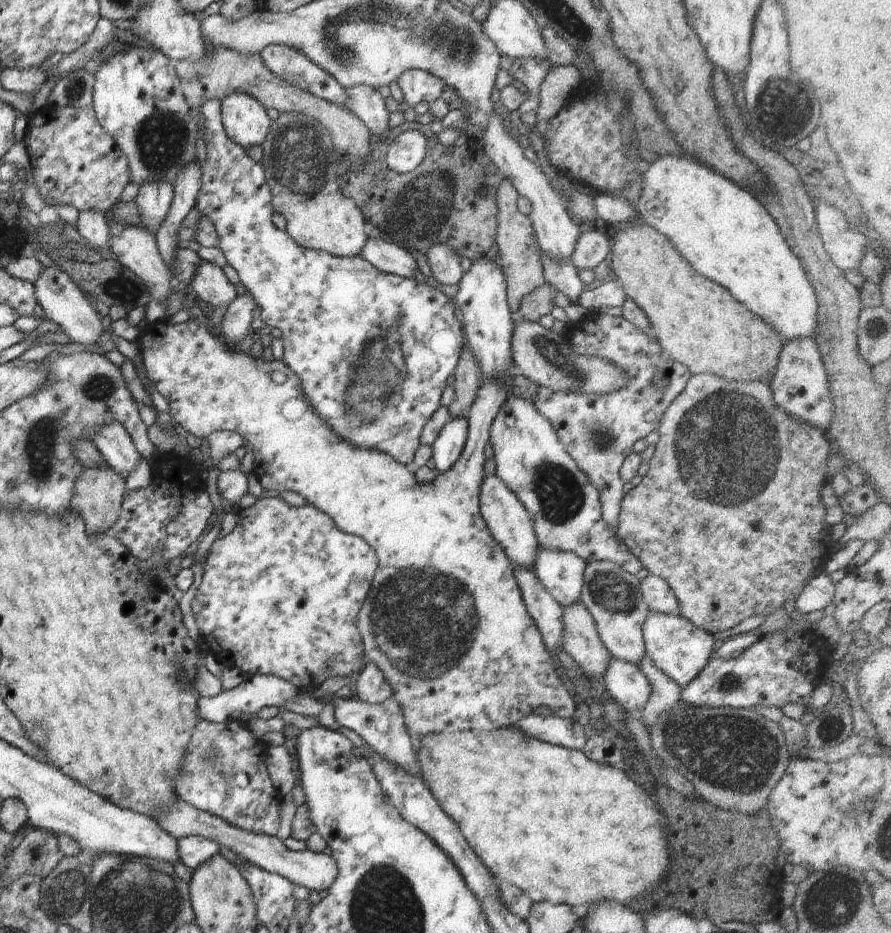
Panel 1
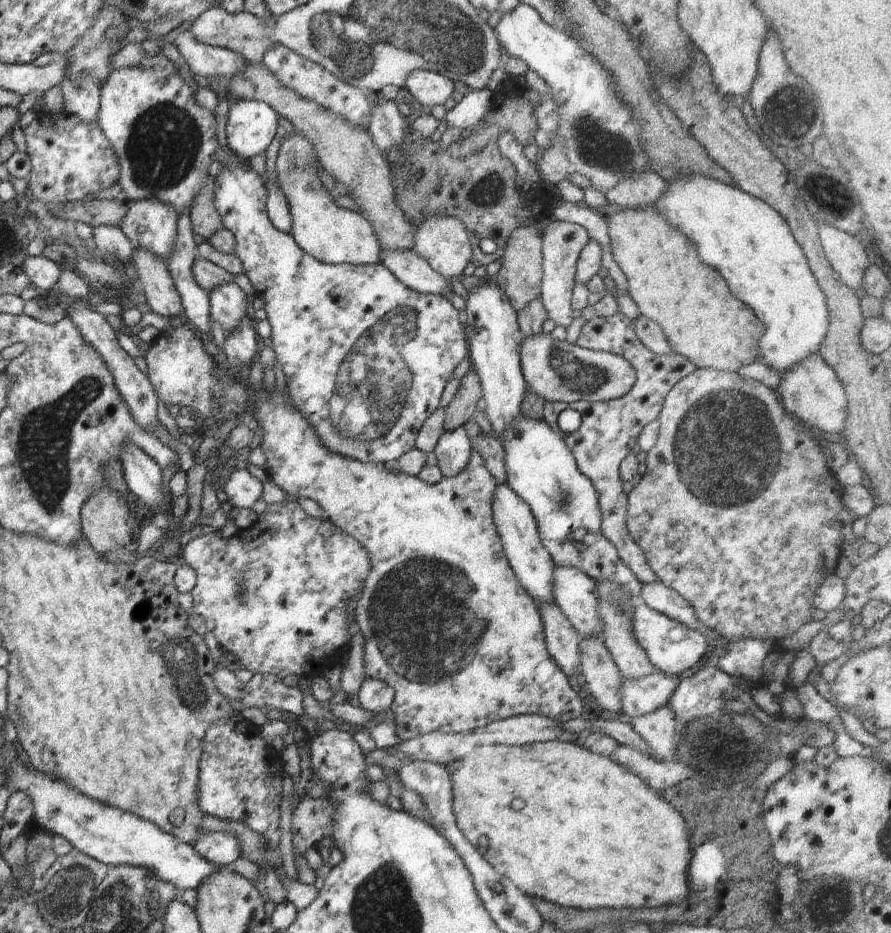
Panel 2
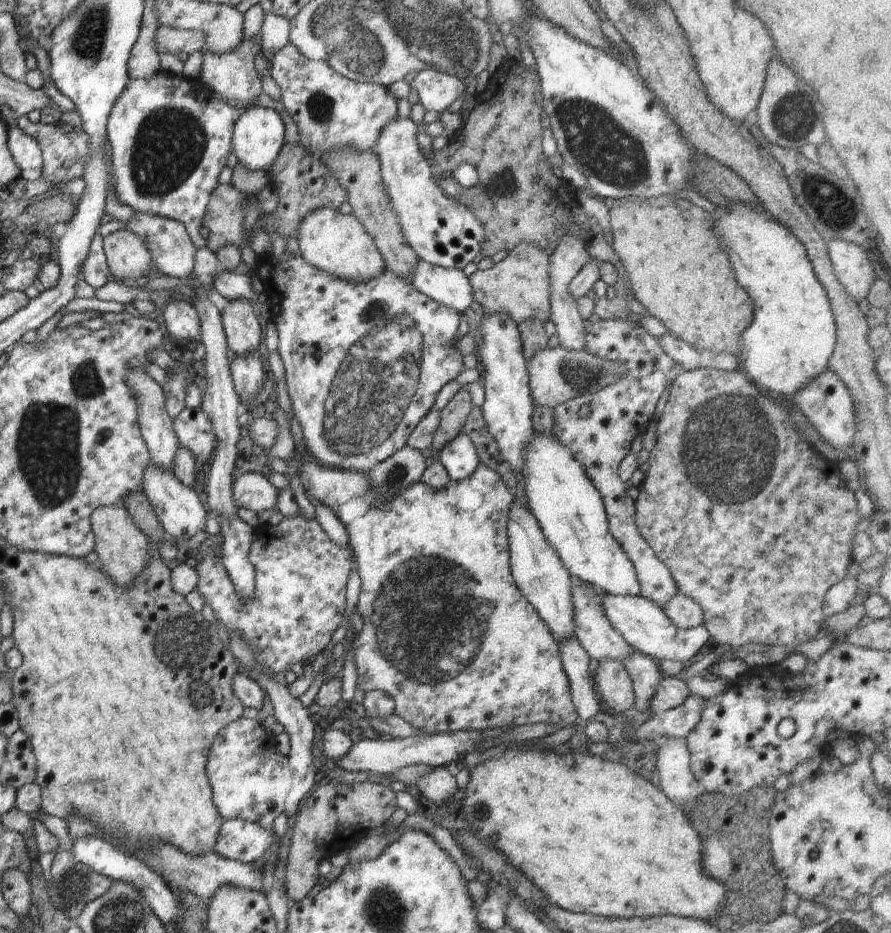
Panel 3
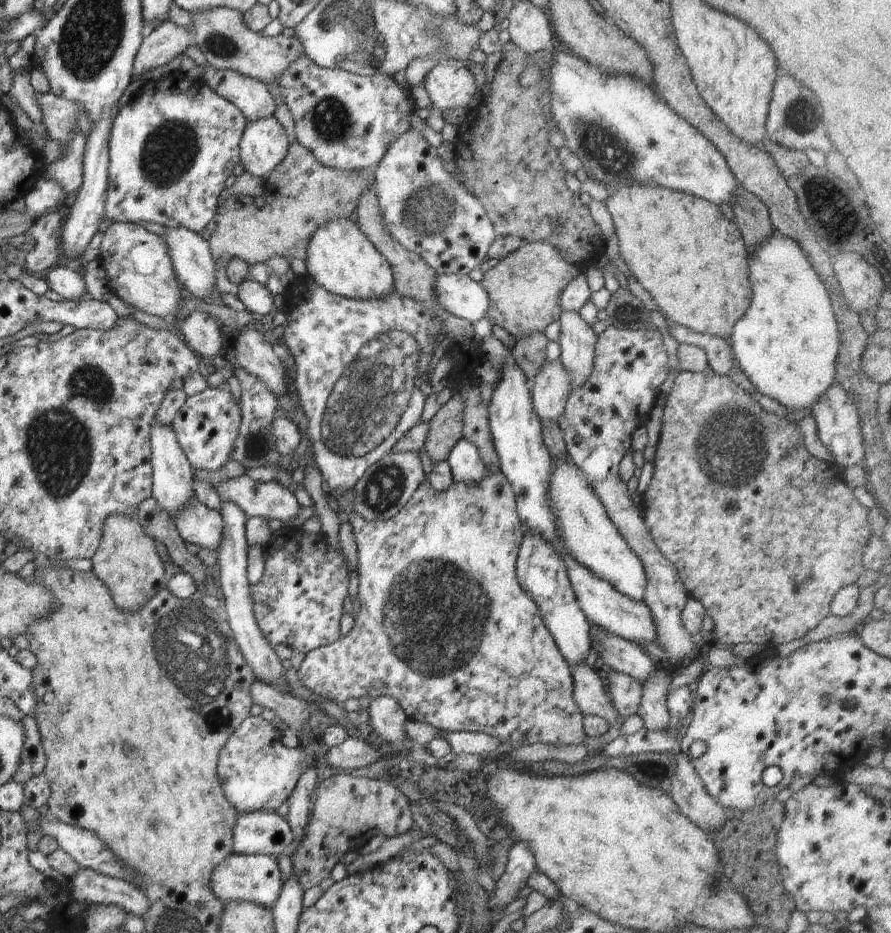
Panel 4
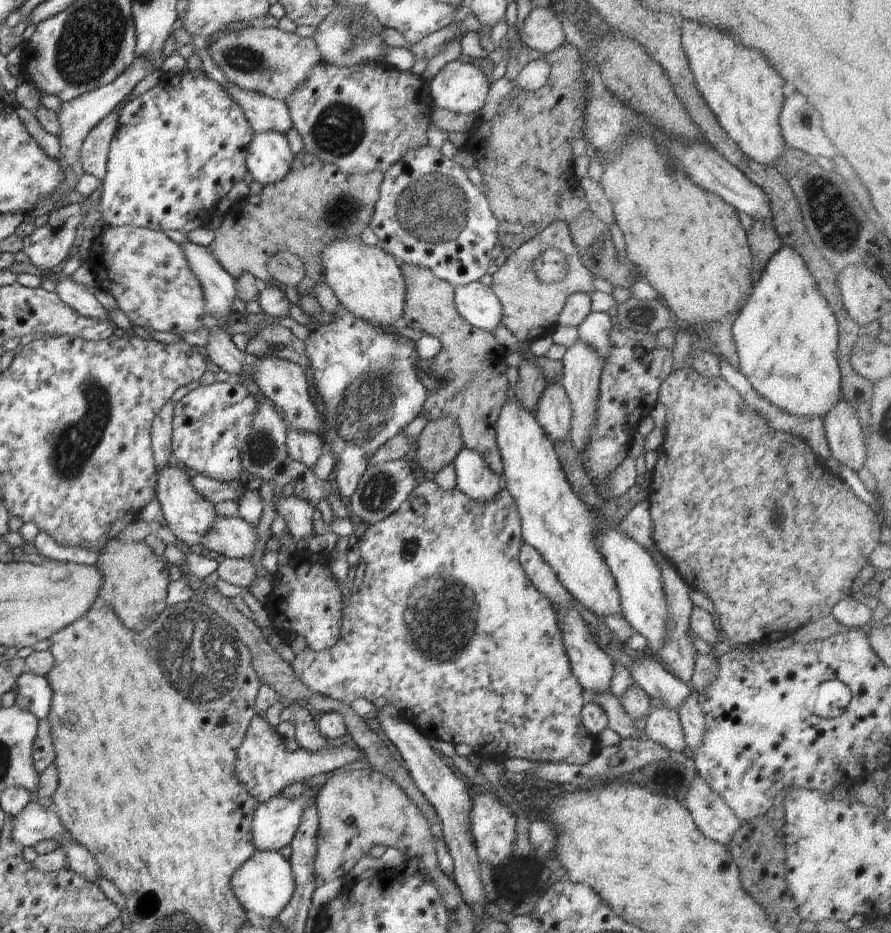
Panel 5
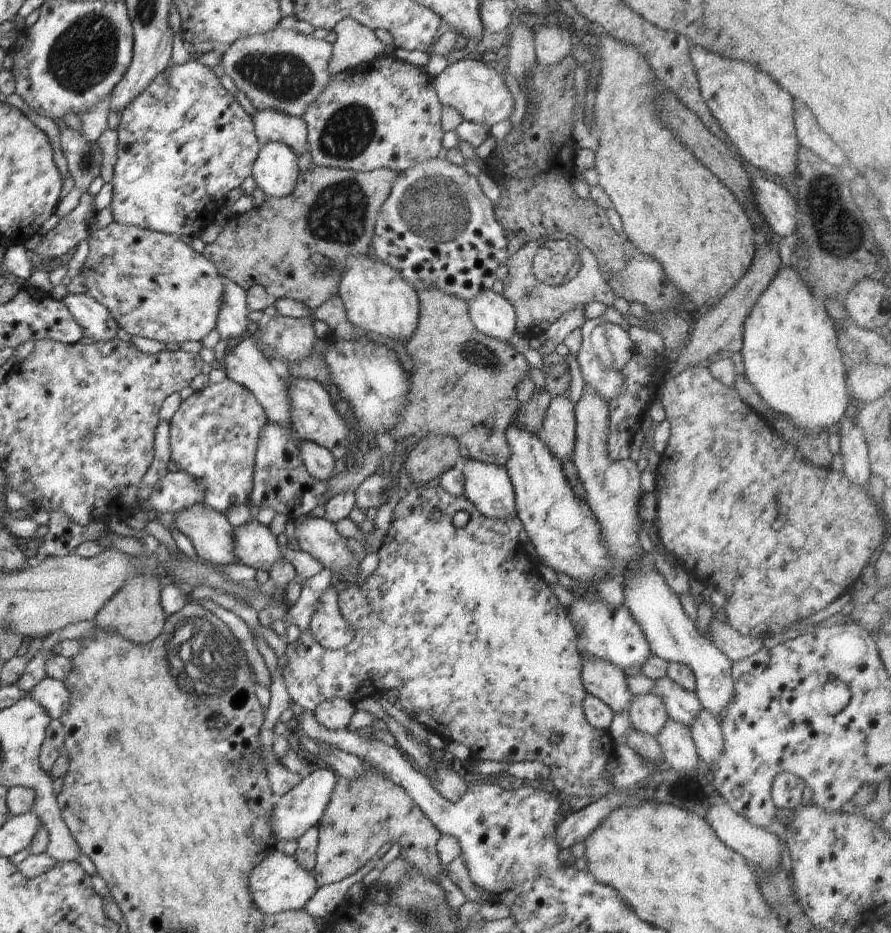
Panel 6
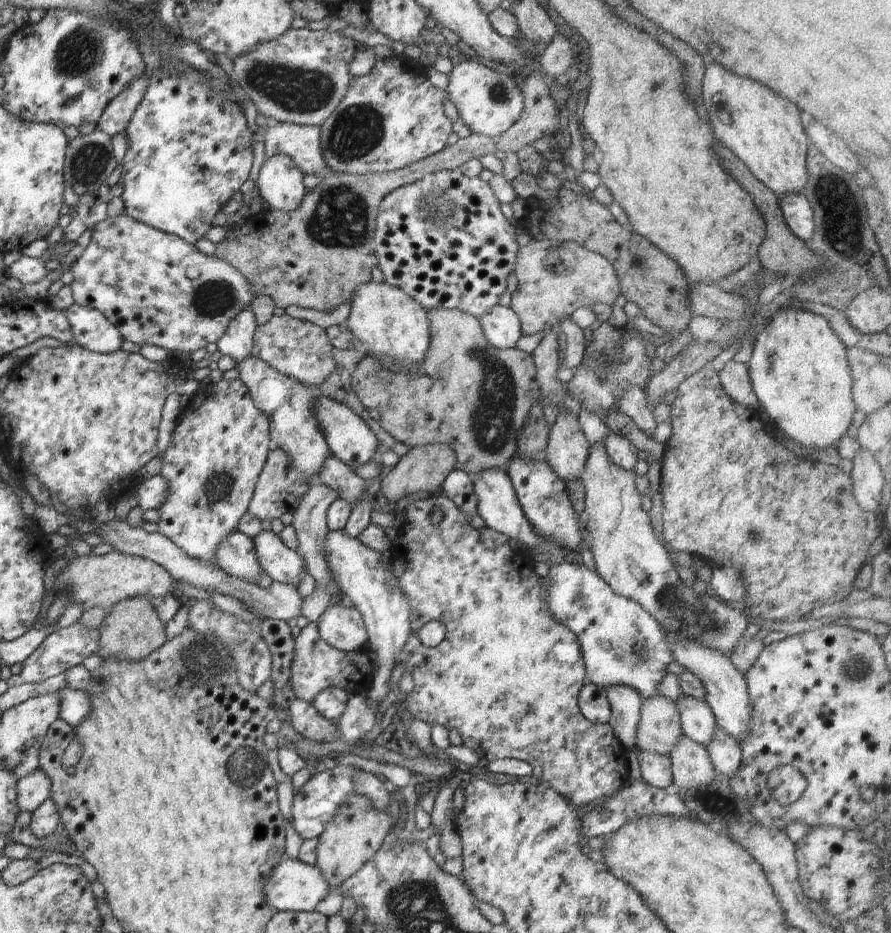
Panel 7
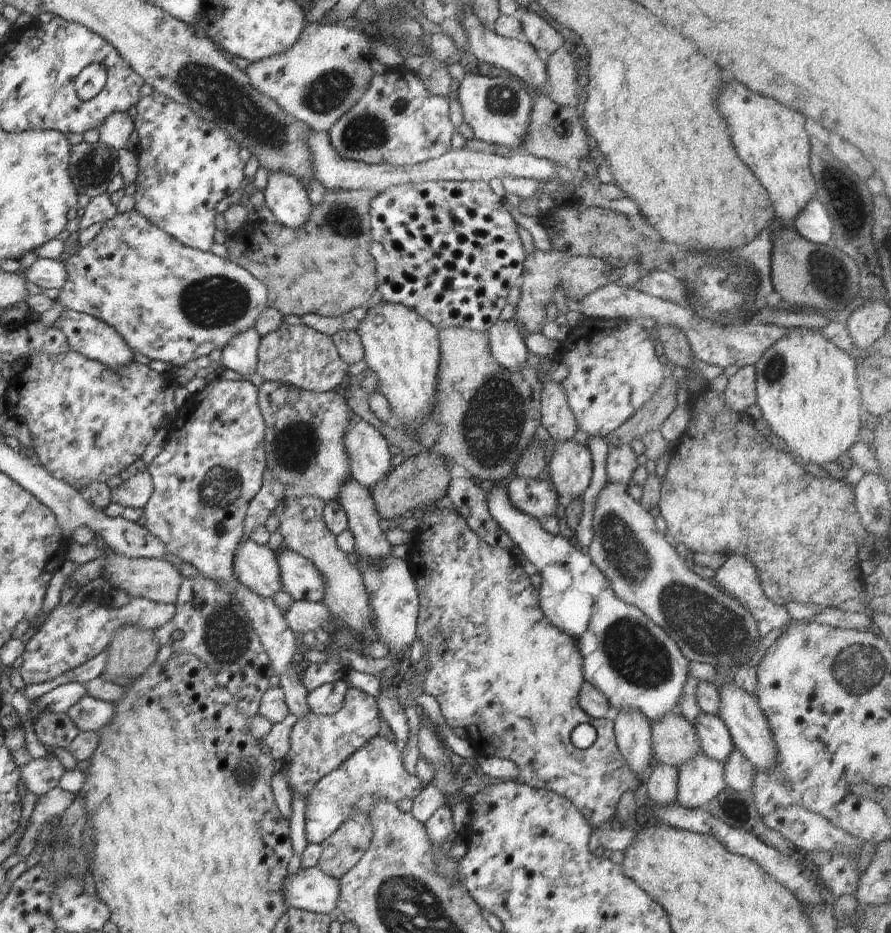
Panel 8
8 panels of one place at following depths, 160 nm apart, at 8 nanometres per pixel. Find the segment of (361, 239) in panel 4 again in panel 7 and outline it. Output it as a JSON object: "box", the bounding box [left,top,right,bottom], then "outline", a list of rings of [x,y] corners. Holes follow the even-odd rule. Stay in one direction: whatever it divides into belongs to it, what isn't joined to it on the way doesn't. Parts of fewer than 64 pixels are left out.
{"box":[346,279,430,373],"outline":[[[372,279],[353,290],[346,326],[364,344],[370,356],[390,357],[406,373],[420,366],[430,346],[429,320],[425,308],[409,294],[384,280],[376,282]]]}

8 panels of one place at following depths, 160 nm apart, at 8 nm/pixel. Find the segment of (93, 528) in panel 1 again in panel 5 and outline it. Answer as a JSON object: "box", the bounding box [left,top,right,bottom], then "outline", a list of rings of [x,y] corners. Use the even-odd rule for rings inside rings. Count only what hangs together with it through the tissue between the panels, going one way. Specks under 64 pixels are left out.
{"box":[94,537,168,630],"outline":[[[118,537],[110,539],[99,552],[98,560],[94,565],[103,577],[102,586],[97,592],[101,598],[120,619],[120,622],[130,630],[144,630],[166,607],[168,572],[166,561],[152,551],[146,540],[140,542],[126,542]]]}

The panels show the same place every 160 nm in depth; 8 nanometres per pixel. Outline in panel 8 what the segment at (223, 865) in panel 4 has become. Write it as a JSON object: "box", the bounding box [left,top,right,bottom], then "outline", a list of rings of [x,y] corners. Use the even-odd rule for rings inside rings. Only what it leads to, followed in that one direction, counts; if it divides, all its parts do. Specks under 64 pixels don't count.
{"box":[283,866,339,915],"outline":[[[317,866],[301,867],[283,880],[283,897],[292,909],[328,915],[337,907],[339,880],[324,874]]]}

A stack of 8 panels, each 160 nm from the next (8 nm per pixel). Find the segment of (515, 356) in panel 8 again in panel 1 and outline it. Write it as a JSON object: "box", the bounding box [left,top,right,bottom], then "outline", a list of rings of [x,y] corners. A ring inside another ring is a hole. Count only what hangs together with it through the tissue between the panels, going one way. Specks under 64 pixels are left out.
{"box":[360,237,418,279],"outline":[[[380,237],[368,238],[360,256],[378,270],[409,279],[415,278],[414,270],[418,266],[414,256],[401,246],[386,242]]]}

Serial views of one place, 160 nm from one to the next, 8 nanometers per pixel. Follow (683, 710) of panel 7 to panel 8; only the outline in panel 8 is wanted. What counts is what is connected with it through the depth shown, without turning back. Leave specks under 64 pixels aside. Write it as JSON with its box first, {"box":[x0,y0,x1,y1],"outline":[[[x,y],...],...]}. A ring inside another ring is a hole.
{"box":[692,710,736,764],"outline":[[[701,710],[695,724],[692,726],[699,736],[701,751],[720,764],[726,762],[736,748],[722,719]]]}

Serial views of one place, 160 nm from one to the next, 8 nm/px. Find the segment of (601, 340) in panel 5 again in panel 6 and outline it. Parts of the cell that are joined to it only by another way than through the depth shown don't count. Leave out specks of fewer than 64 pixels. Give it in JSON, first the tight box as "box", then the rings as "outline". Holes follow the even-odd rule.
{"box":[575,317,636,400],"outline":[[[604,317],[588,319],[580,328],[581,347],[575,355],[584,380],[605,400],[613,399],[622,392],[625,376],[623,370],[636,350],[628,333],[619,325]]]}

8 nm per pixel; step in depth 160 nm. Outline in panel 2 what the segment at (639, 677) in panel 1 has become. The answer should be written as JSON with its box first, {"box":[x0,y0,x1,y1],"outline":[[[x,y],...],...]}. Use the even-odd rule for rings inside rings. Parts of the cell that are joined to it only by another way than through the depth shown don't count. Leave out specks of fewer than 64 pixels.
{"box":[618,671,677,717],"outline":[[[662,671],[635,679],[623,676],[618,691],[621,710],[631,717],[655,711],[663,704],[668,704],[677,686],[677,678],[672,678]]]}

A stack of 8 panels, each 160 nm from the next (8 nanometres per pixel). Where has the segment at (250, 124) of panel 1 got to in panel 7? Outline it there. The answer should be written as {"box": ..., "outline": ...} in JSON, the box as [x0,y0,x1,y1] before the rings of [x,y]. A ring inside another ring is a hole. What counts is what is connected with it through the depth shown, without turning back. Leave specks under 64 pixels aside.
{"box":[257,154,307,212],"outline":[[[275,154],[268,157],[259,170],[257,181],[258,190],[266,206],[284,212],[296,210],[307,191],[302,182],[304,175],[300,167],[286,154]]]}

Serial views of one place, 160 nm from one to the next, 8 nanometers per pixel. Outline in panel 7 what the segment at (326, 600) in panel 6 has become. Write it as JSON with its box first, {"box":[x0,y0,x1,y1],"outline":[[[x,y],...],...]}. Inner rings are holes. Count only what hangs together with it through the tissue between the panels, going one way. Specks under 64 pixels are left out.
{"box":[315,605,369,652],"outline":[[[328,605],[315,623],[324,642],[338,650],[350,652],[369,647],[362,614],[355,606]]]}

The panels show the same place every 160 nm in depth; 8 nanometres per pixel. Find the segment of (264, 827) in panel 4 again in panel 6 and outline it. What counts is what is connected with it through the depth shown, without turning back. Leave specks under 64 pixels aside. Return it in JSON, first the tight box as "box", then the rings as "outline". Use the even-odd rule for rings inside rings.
{"box":[271,768,338,845],"outline":[[[331,768],[317,769],[303,778],[298,786],[276,798],[271,816],[271,831],[281,845],[289,840],[298,840],[308,827],[318,826],[337,778],[338,775]]]}

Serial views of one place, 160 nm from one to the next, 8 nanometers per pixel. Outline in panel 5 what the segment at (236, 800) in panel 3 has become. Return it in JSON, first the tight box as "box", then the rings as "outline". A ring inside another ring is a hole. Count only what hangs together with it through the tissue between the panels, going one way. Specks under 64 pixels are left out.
{"box":[236,713,364,804],"outline":[[[257,713],[250,721],[242,744],[236,753],[236,780],[241,782],[244,790],[247,790],[258,804],[280,796],[287,786],[304,783],[317,774],[338,770],[340,766],[358,762],[364,757],[362,752],[347,739],[346,745],[321,748],[316,752],[310,752],[300,746],[294,751],[288,751],[284,737],[276,734],[275,730],[276,728],[272,727],[267,719]]]}

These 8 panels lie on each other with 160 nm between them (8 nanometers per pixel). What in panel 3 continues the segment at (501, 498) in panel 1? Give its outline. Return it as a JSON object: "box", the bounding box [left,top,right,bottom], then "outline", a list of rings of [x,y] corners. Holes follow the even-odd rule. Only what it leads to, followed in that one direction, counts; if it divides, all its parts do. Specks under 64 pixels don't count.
{"box":[507,498,575,640],"outline":[[[516,498],[512,501],[507,522],[512,576],[539,617],[548,625],[556,640],[574,637],[575,620],[571,593],[571,574],[564,568],[558,553],[544,536],[537,518]]]}

